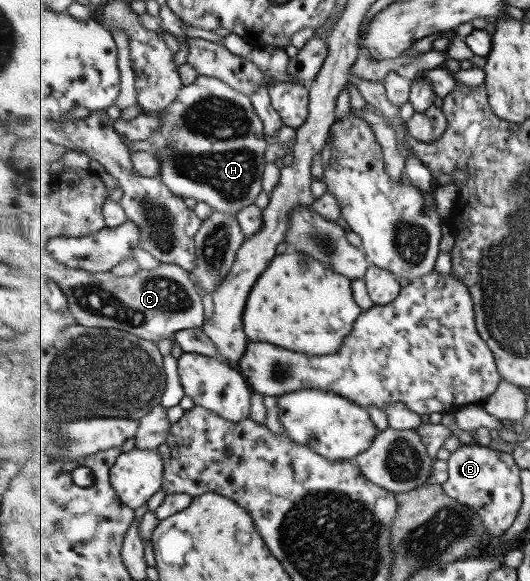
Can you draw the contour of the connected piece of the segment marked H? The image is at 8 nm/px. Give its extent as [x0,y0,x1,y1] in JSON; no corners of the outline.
[148,75,271,216]

